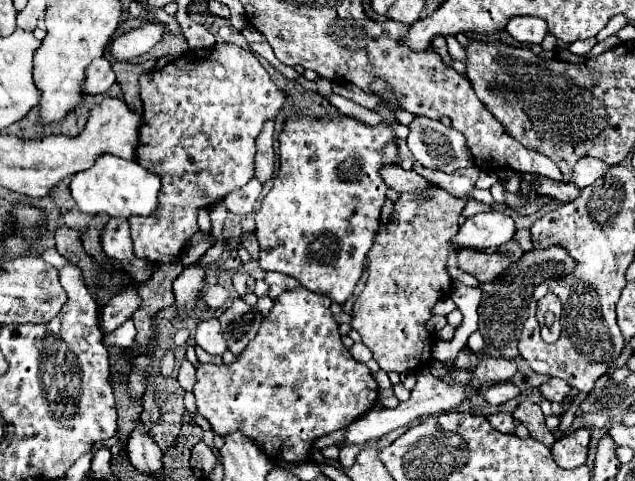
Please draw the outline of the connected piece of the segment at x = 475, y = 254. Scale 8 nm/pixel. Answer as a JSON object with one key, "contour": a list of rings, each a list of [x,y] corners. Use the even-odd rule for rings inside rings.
{"contour":[[[511,239],[507,245],[501,245],[497,251],[483,251],[483,253],[479,253],[477,249],[463,249],[463,253],[459,251],[457,257],[459,257],[459,269],[463,269],[469,275],[477,277],[479,283],[487,283],[487,281],[499,277],[507,267],[511,267],[511,263],[519,261],[521,255],[523,255],[523,249],[519,247],[519,243],[515,239]]]}

